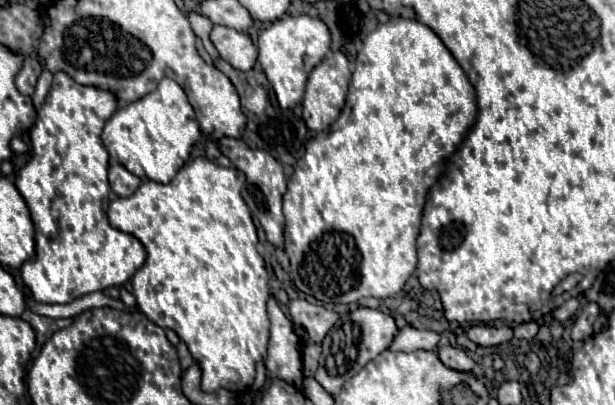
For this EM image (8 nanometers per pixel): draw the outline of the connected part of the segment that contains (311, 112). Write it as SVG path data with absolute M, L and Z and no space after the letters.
M341 51L329 54L329 57L325 57L311 71L311 75L307 79L307 87L305 87L305 97L302 100L302 118L305 119L305 123L311 131L321 133L339 117L339 113L345 105L350 77L349 59Z

